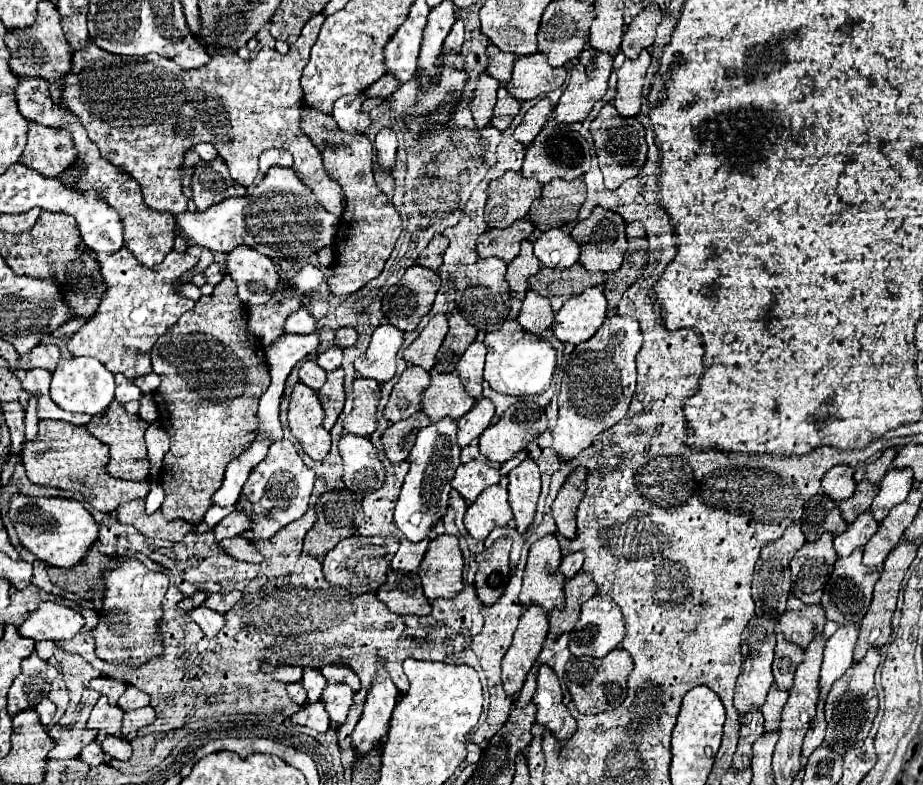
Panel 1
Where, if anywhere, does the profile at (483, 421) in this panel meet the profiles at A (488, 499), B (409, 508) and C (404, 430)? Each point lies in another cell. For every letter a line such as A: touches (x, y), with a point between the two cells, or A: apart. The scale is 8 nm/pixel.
A: apart
B: touches (456, 435)
C: apart

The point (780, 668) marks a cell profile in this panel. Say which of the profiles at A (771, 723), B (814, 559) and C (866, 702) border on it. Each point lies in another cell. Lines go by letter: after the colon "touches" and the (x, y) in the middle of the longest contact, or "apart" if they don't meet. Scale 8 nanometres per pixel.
A: touches (781, 688)
B: apart
C: apart

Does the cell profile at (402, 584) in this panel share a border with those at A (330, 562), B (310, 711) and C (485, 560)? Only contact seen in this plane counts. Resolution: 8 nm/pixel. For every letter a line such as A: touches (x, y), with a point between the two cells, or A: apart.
A: touches (385, 581)
B: apart
C: apart

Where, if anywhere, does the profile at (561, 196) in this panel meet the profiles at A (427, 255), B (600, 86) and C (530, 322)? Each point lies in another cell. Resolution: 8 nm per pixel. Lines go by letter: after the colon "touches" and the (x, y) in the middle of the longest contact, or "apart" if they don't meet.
A: apart
B: apart
C: apart

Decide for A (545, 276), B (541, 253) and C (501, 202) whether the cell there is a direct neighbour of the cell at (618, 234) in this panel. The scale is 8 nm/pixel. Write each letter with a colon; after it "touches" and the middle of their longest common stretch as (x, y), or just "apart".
A: touches (589, 270)
B: touches (579, 246)
C: apart

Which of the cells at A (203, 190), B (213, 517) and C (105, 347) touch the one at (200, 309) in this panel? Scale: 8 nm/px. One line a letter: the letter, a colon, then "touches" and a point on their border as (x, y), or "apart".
A: apart
B: touches (205, 514)
C: touches (164, 333)

